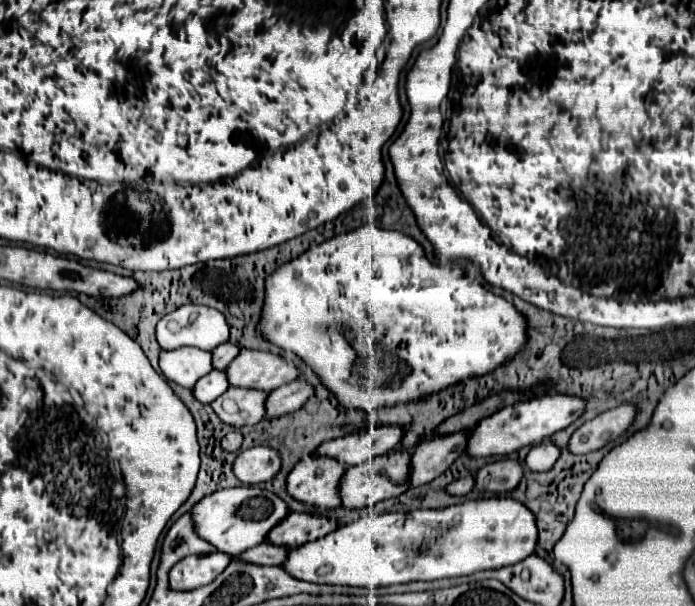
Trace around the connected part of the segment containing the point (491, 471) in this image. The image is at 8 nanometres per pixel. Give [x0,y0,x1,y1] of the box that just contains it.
[475,458,523,492]

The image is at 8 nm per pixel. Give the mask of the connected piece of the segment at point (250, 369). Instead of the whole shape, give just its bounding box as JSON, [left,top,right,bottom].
[225,348,301,392]

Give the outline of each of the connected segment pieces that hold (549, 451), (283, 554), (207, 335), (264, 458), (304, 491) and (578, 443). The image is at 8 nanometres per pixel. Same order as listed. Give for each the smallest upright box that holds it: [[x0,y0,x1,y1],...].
[[525,440,561,472],[239,542,289,564],[157,304,229,350],[233,446,281,484],[287,456,347,508],[569,404,639,454]]

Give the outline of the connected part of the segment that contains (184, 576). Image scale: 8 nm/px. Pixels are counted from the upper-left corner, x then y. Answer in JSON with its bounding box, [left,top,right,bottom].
[169,552,231,590]

